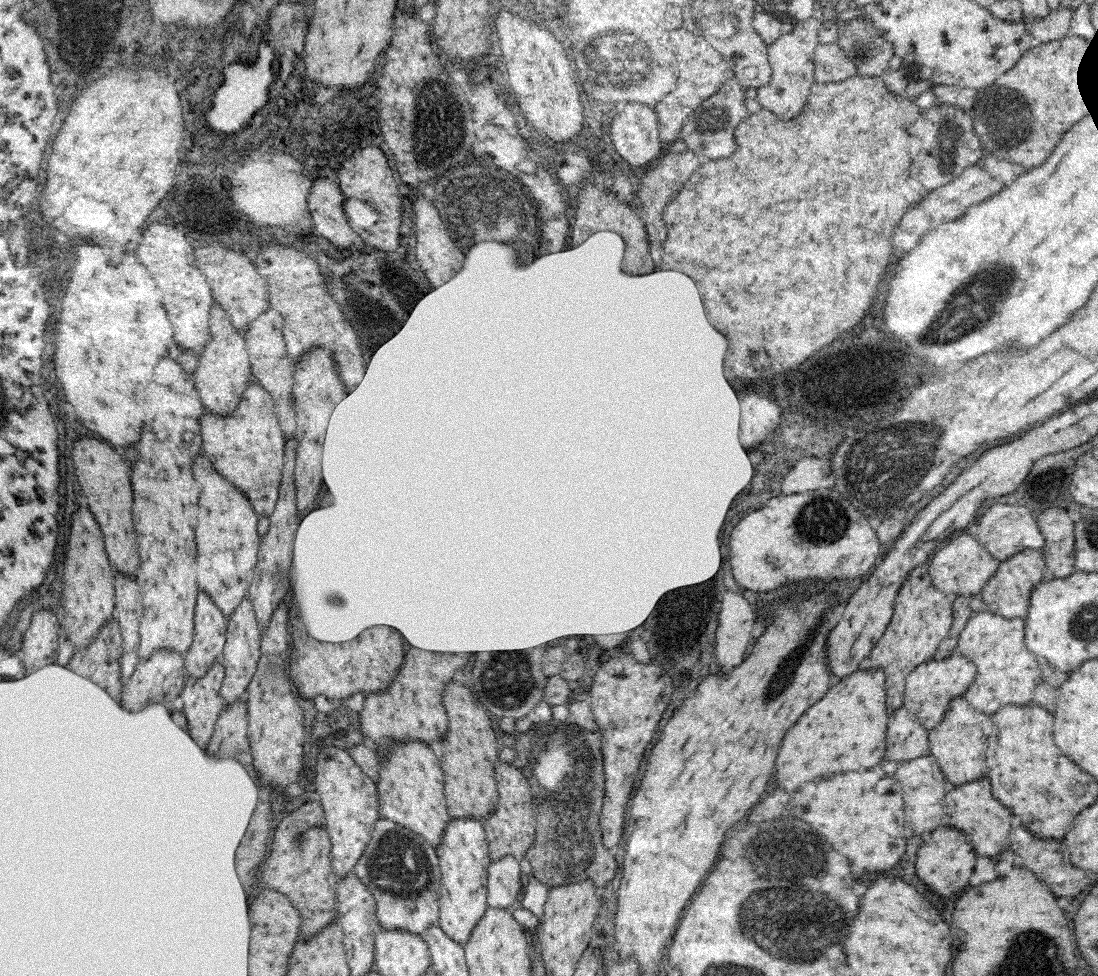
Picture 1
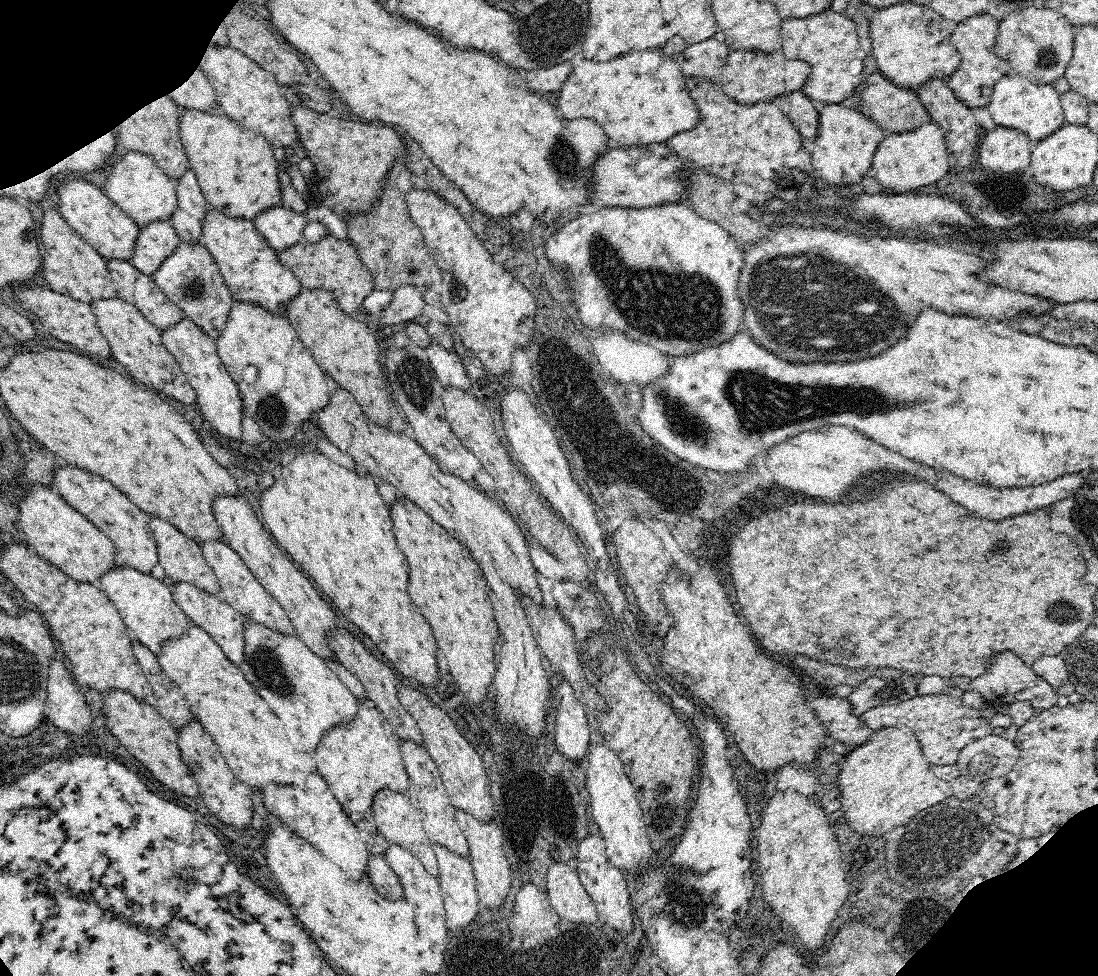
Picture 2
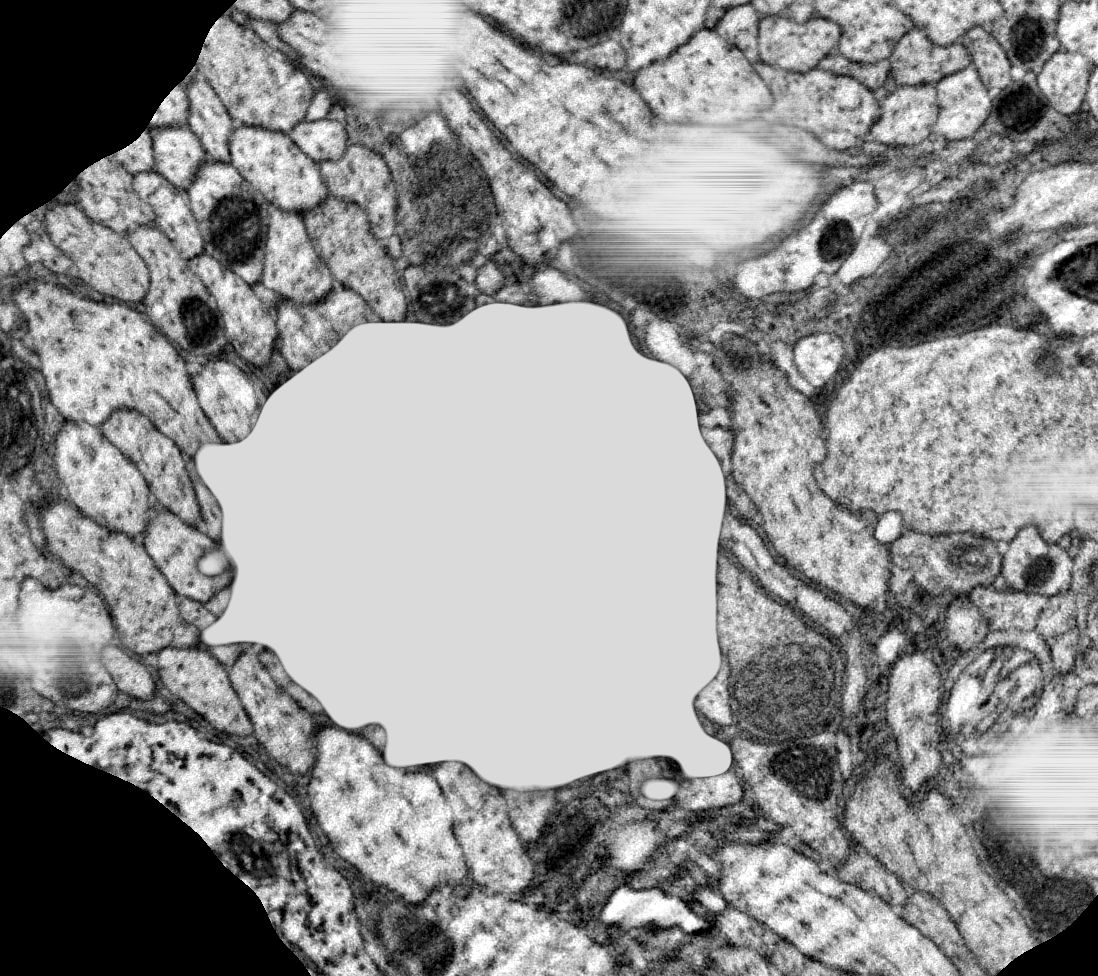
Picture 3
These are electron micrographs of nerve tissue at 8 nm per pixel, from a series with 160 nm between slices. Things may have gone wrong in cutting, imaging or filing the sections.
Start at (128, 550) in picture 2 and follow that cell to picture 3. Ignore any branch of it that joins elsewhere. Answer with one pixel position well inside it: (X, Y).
(166, 469)

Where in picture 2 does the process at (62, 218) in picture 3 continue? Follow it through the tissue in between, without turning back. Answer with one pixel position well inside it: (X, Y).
(65, 318)

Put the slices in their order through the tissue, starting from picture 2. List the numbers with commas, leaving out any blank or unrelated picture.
2, 1, 3

